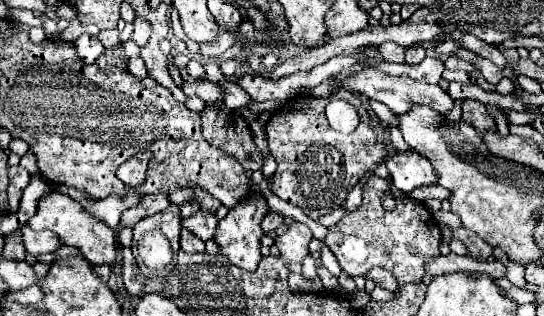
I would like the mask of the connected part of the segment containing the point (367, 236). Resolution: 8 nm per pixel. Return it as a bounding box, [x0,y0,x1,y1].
[323,176,441,286]

